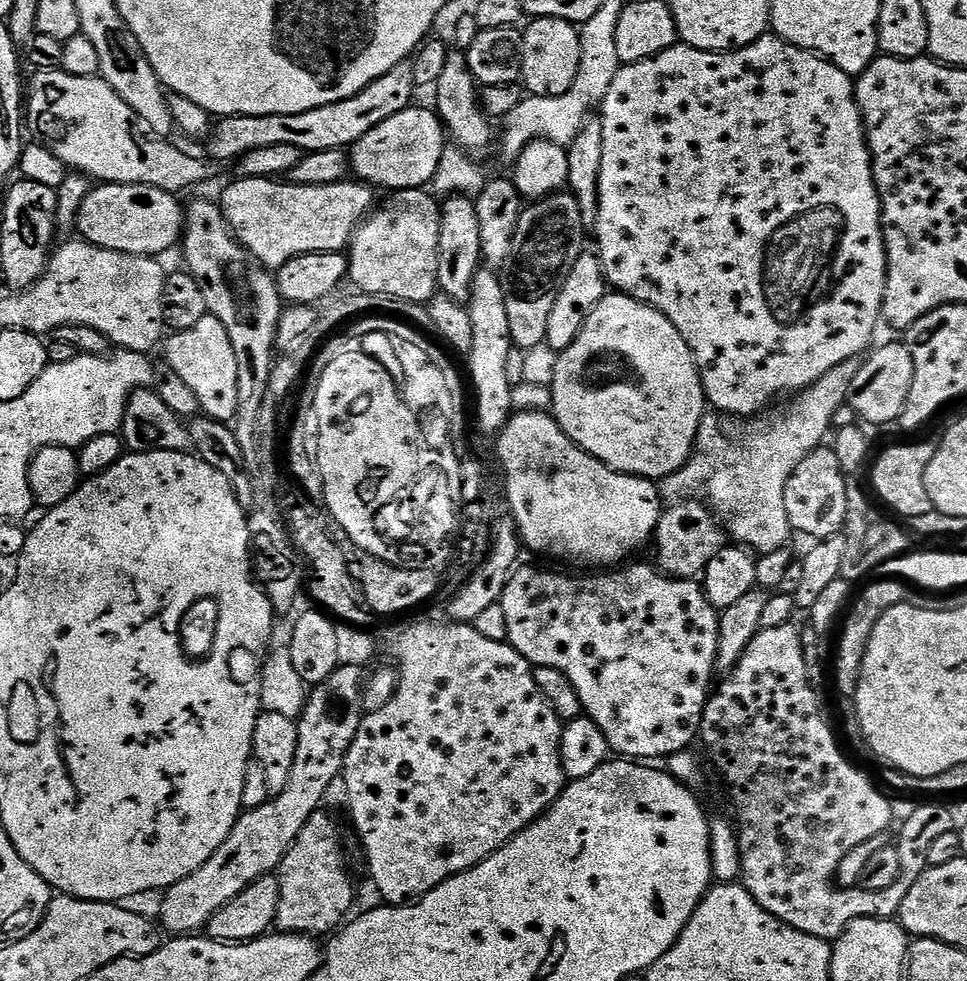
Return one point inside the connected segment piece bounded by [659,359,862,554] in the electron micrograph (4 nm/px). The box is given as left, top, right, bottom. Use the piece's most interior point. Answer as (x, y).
(741, 468)

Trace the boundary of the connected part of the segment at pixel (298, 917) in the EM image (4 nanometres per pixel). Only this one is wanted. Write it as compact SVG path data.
M316 812L306 822L306 826L298 830L298 838L279 866L280 897L275 927L281 932L299 932L320 938L323 932L331 933L345 923L349 915L347 912L356 900L356 888L348 873L348 860L344 857L344 840L340 837L340 828L326 812Z

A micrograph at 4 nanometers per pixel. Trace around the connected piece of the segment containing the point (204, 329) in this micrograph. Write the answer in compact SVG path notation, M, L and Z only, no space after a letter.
M208 315L202 318L202 322L190 326L190 330L173 331L163 348L163 359L174 370L174 374L178 374L178 378L182 378L182 382L194 390L194 398L198 398L203 415L221 422L235 421L238 410L238 358L234 354L234 346L230 346L230 334L226 334L226 326L222 326L218 318Z

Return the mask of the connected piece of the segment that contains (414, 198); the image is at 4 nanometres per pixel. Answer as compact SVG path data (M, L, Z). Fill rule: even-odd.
M397 191L384 209L373 211L356 230L347 249L348 275L361 293L382 295L406 304L427 305L438 292L440 204L431 191Z

